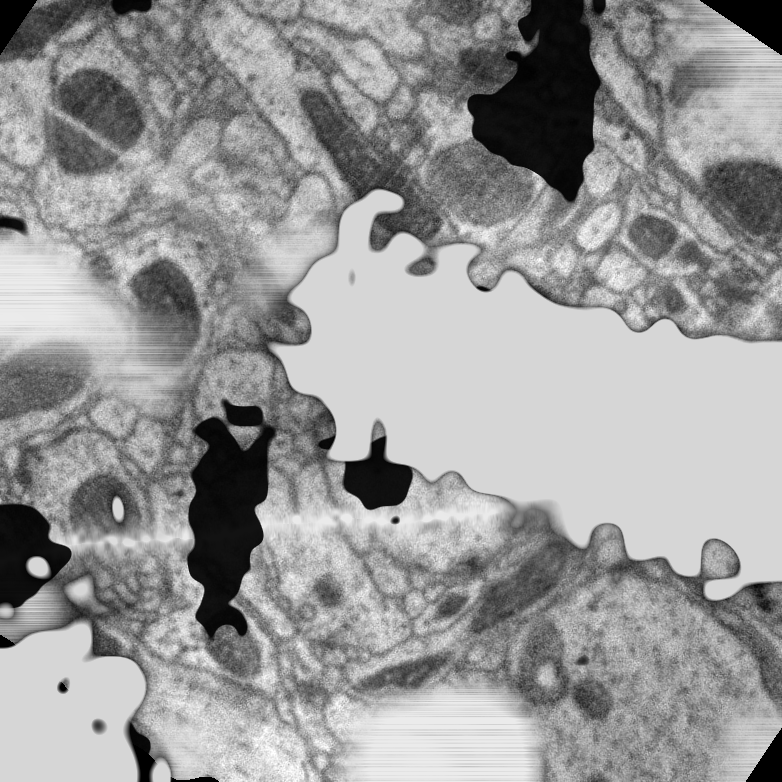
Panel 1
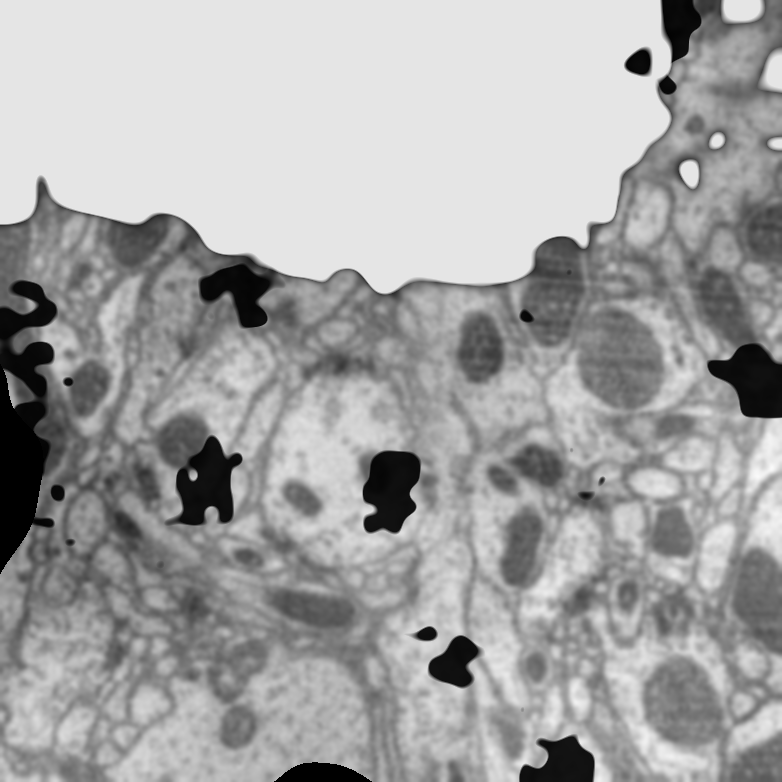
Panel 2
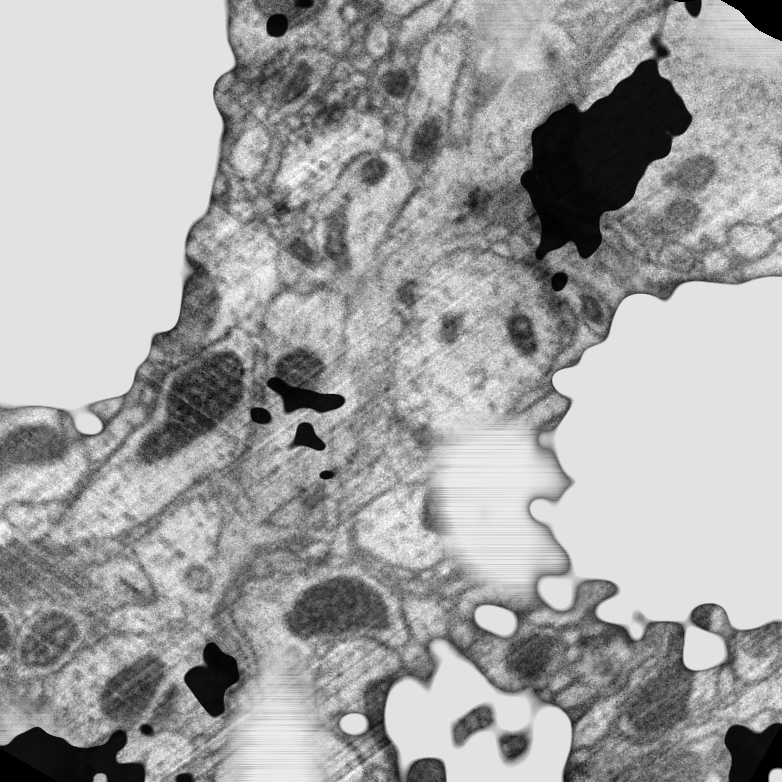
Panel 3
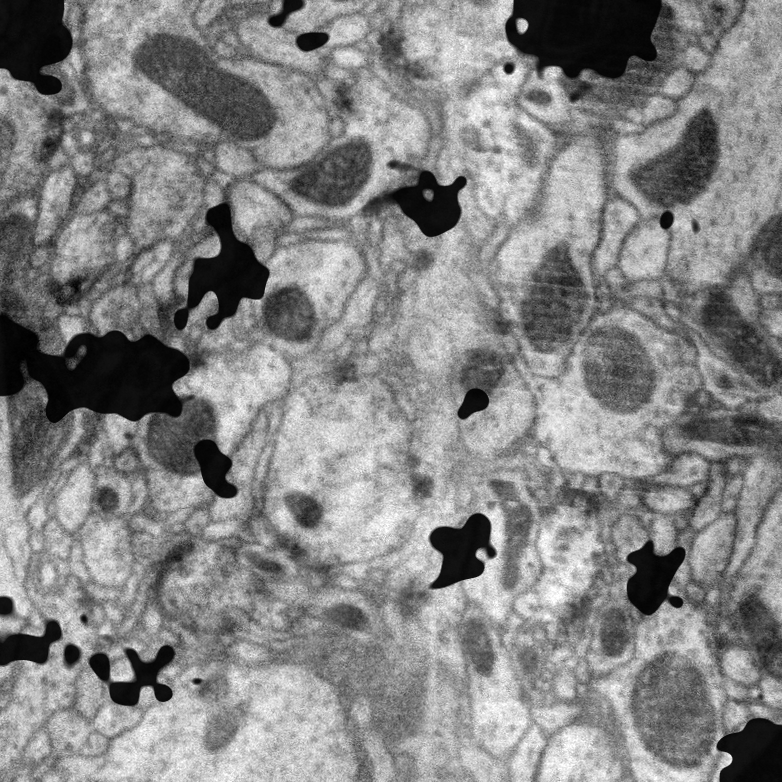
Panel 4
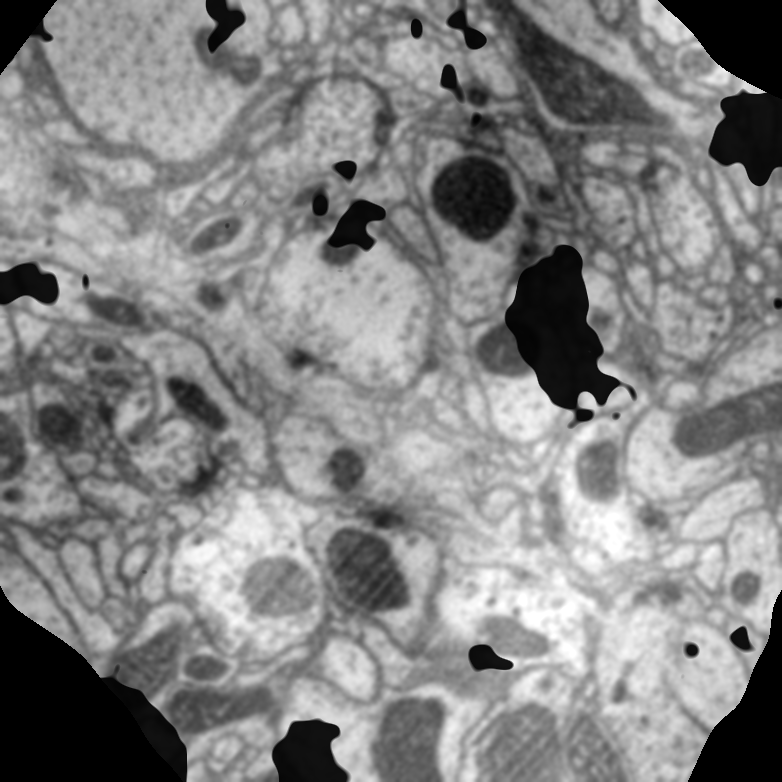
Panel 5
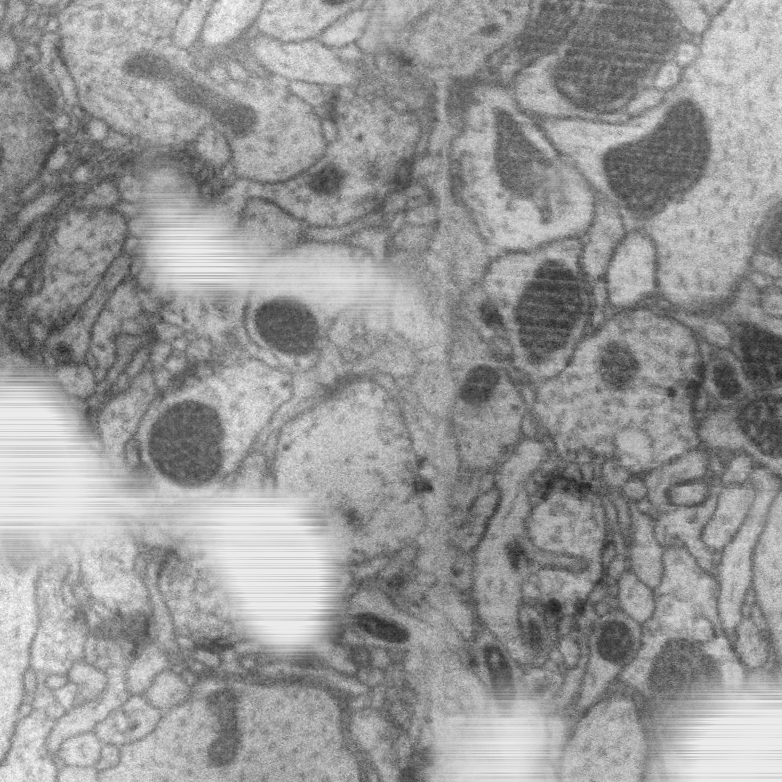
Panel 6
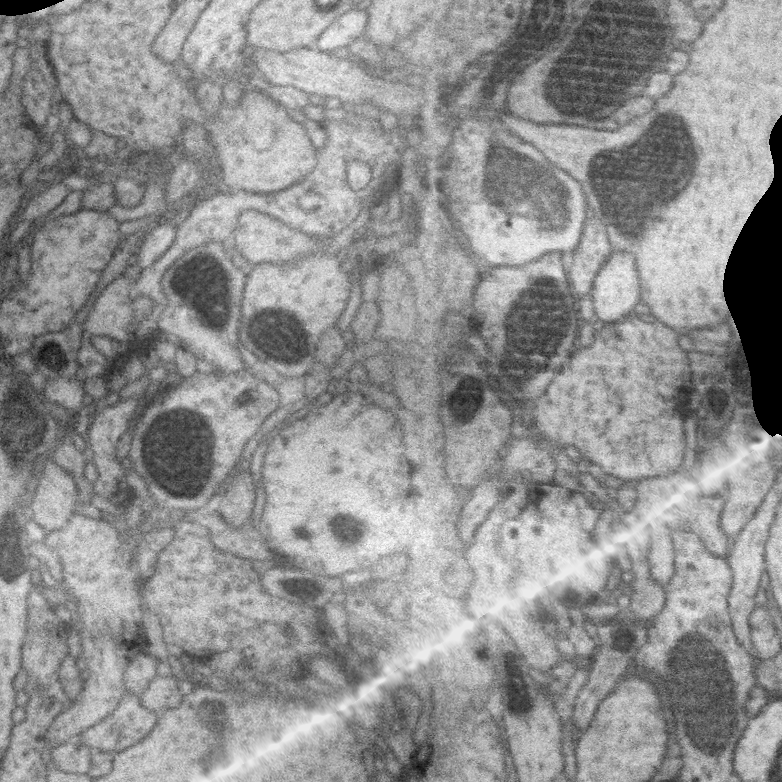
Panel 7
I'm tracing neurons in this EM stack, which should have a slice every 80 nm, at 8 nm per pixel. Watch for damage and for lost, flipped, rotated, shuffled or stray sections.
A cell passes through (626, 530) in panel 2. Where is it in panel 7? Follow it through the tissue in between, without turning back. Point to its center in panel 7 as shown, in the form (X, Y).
(663, 553)

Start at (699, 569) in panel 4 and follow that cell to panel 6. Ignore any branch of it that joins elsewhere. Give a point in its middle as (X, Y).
(737, 502)

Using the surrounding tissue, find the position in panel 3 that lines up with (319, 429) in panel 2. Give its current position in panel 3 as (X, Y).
(472, 394)

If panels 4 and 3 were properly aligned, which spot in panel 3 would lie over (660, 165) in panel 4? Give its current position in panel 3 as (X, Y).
(48, 466)

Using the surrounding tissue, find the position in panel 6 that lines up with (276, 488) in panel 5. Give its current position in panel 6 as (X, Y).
(538, 424)

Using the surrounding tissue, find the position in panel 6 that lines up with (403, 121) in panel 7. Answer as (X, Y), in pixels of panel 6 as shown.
(414, 114)

